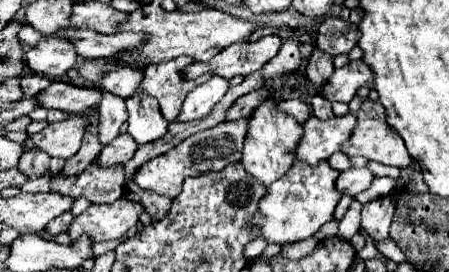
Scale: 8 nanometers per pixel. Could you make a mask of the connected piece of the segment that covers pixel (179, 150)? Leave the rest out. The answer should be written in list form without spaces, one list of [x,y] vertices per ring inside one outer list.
[[[239,119],[233,123],[219,123],[213,129],[195,133],[193,137],[173,147],[167,155],[163,153],[147,161],[147,165],[141,165],[131,181],[139,185],[141,189],[149,189],[149,191],[155,191],[159,195],[167,195],[173,199],[181,193],[185,177],[195,177],[195,175],[203,175],[209,171],[221,171],[229,163],[237,163],[241,159],[245,133],[247,133],[247,119]]]

